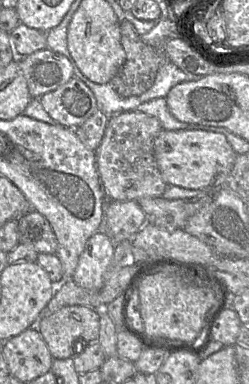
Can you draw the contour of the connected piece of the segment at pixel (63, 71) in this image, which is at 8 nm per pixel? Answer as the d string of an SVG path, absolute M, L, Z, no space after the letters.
M48 47L19 58L19 66L32 99L39 99L74 76L69 60Z

